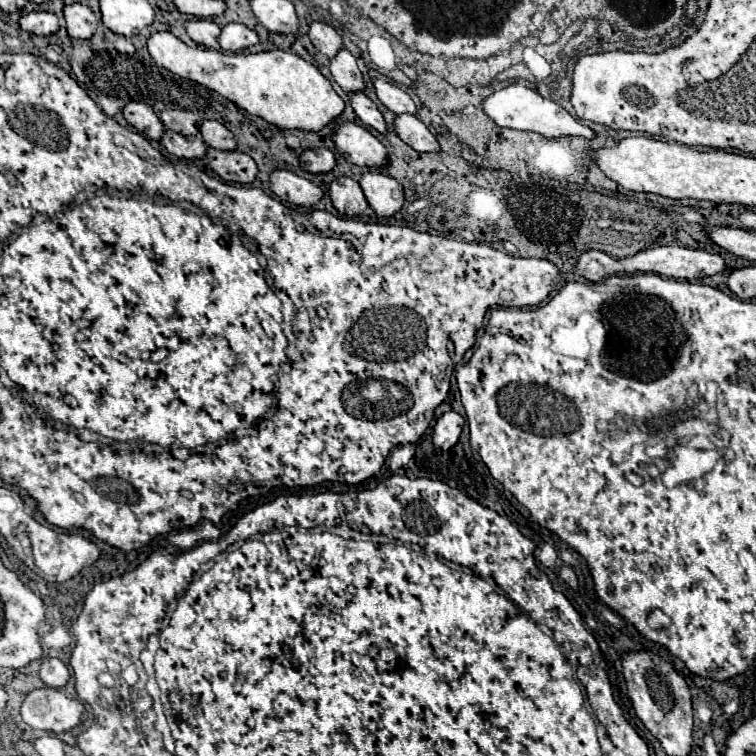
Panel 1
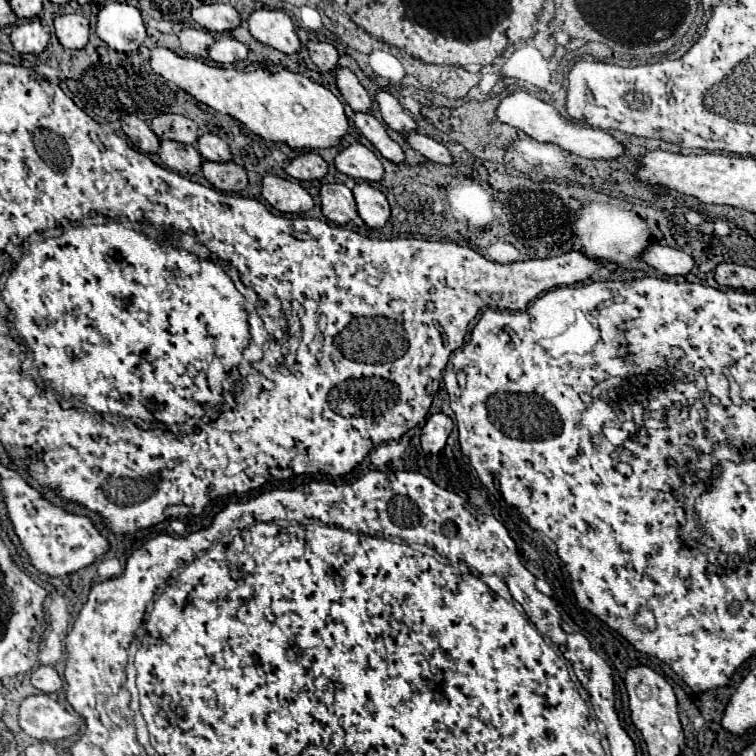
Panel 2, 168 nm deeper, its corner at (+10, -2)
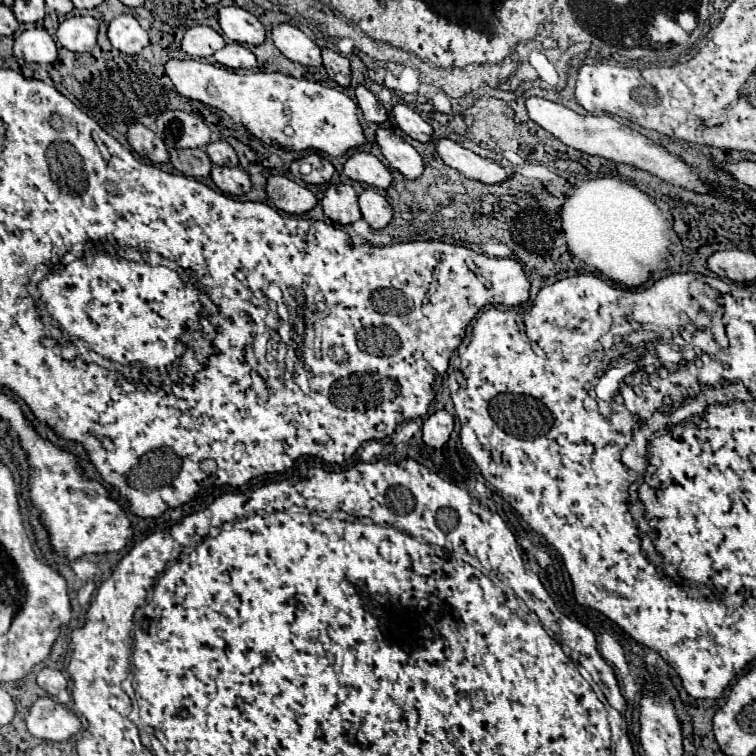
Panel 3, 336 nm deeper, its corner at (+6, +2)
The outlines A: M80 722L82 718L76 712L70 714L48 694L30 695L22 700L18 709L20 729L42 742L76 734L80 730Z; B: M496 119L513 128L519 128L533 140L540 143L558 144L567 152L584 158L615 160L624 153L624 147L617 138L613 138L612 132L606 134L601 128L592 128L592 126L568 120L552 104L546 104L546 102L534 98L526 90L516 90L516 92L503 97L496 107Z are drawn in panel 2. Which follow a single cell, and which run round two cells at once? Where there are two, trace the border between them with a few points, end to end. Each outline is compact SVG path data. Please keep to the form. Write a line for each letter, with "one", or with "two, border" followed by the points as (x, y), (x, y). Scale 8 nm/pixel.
A: one
B: one

